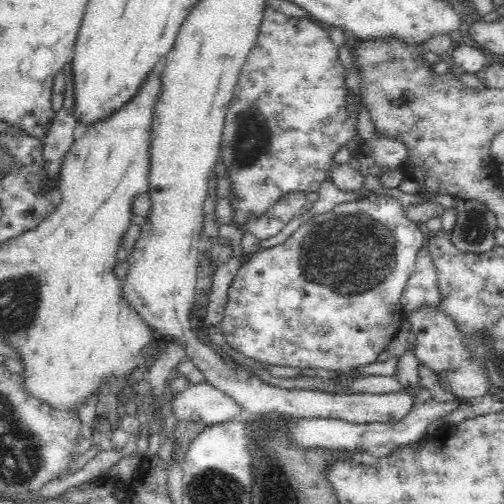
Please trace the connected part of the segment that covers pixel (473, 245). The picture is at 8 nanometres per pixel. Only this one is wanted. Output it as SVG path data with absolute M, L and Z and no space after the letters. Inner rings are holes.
M456 200L456 224L449 239L462 252L480 254L495 246L496 215L478 200Z

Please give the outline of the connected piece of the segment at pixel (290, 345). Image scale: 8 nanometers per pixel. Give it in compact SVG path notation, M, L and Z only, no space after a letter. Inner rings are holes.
M373 193L365 199L337 204L328 212L314 215L300 225L283 243L270 248L261 248L258 252L251 254L250 258L238 268L228 290L228 302L226 302L226 310L224 310L221 324L221 338L246 358L252 358L266 365L323 369L324 372L341 371L346 374L369 364L374 365L377 363L379 354L384 352L388 344L400 332L403 321L406 320L400 298L407 280L414 270L417 252L424 246L426 246L424 234L420 231L419 224L412 222L405 215L403 206L398 199L390 195Z

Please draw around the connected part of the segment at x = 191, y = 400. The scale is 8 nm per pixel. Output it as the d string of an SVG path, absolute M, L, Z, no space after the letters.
M205 380L189 383L186 390L171 398L170 406L177 422L200 421L205 426L226 422L243 411L235 400Z

